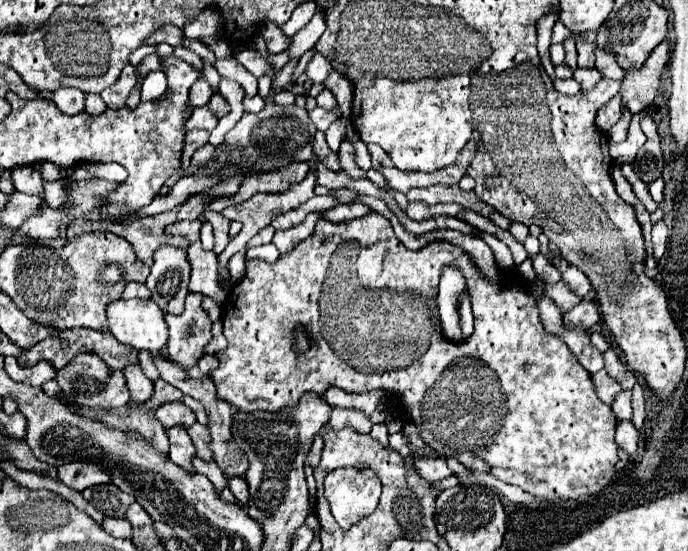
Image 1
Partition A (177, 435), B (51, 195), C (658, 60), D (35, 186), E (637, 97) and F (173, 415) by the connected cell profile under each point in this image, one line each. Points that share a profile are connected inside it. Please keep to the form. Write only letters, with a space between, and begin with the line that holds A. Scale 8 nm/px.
A
B
C E
D
F

